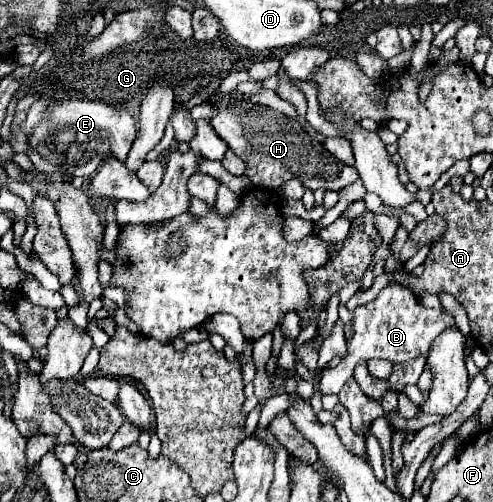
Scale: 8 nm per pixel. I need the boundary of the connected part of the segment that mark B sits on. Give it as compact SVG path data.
M393 282L393 284L385 286L373 302L355 308L353 328L355 328L355 334L349 340L347 356L335 368L323 372L325 374L321 378L323 394L339 394L343 384L353 376L353 368L357 364L369 362L373 358L385 358L391 364L397 364L397 362L405 362L405 360L411 360L417 356L427 356L433 340L443 330L457 328L457 326L455 326L453 316L447 310L433 310L433 308L421 306L417 296L409 288Z

